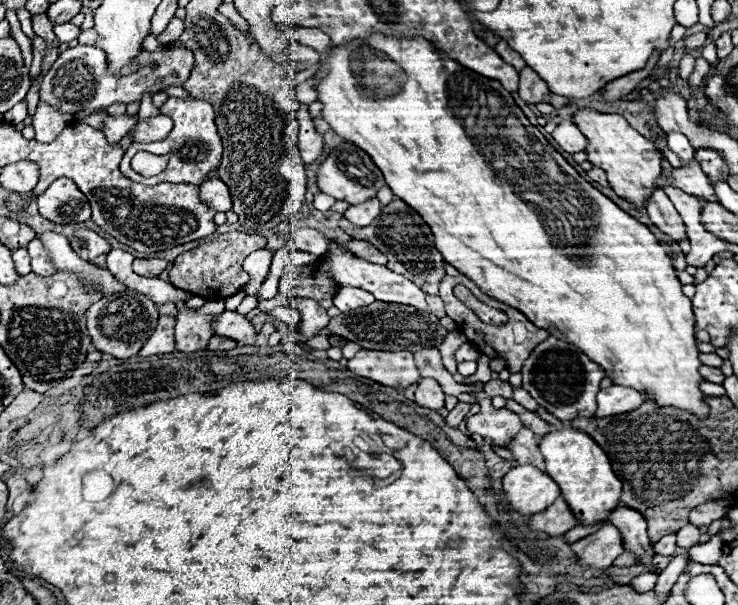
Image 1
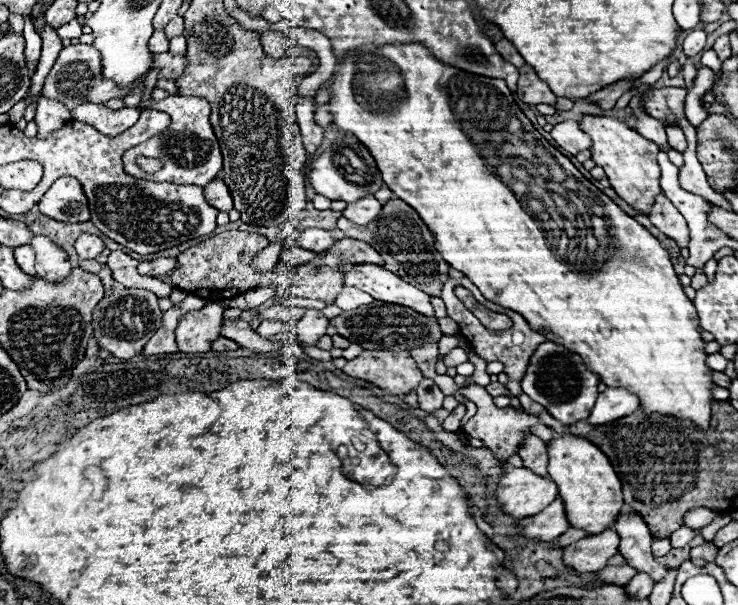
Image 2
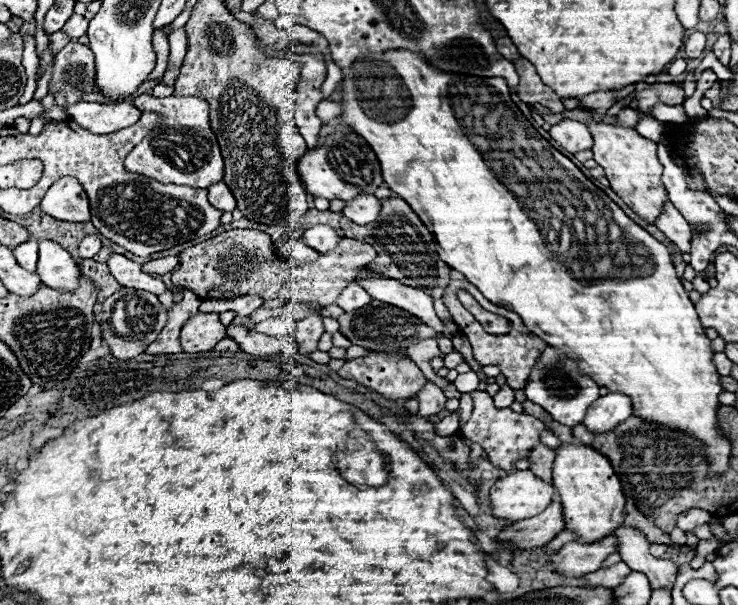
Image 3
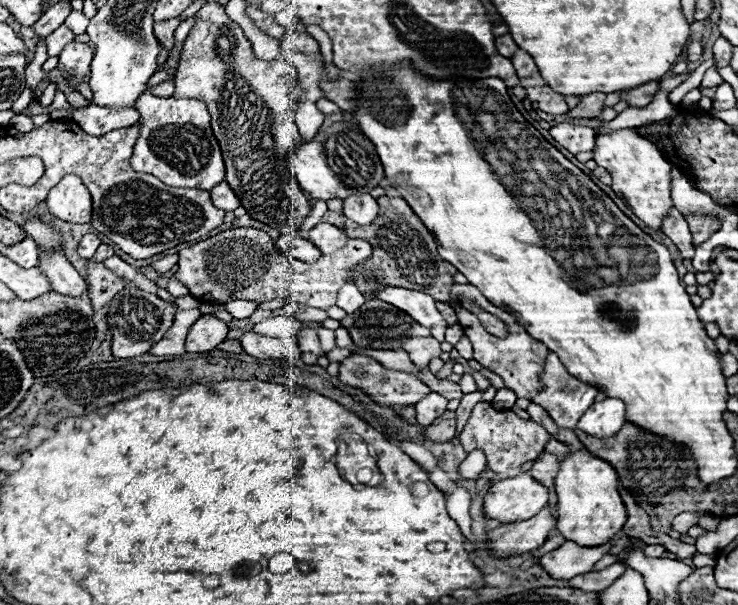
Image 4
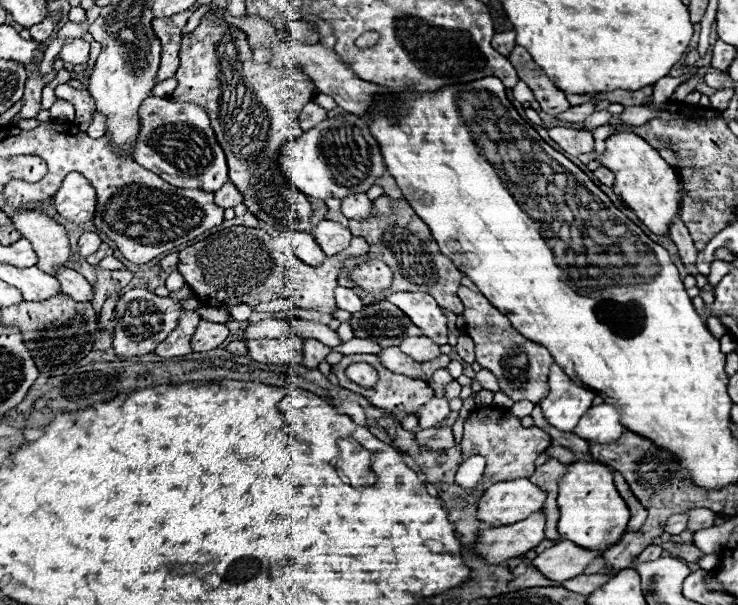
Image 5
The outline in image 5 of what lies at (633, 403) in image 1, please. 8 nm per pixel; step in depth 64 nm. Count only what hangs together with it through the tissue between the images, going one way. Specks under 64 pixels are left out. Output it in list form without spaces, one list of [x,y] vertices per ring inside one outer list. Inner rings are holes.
[[[612,404],[592,406],[578,422],[574,432],[590,442],[614,442],[624,432],[620,424],[620,408]]]

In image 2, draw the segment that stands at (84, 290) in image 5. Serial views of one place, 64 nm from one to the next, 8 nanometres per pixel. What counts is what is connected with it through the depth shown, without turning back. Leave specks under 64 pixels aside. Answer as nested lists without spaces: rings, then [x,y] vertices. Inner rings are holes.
[[[34,236],[30,244],[36,254],[38,278],[44,278],[48,282],[60,282],[70,274],[72,266],[68,262],[68,254],[62,248],[58,248],[52,240],[48,240],[46,236]]]

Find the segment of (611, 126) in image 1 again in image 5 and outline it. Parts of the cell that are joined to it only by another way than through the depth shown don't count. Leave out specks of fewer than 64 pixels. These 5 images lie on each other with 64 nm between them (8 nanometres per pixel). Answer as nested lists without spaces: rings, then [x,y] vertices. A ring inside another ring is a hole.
[[[616,132],[606,138],[606,150],[598,158],[600,166],[614,172],[614,192],[634,210],[634,214],[654,232],[668,234],[668,224],[680,210],[680,194],[678,194],[678,176],[672,166],[664,162],[664,158],[638,134],[634,132]]]

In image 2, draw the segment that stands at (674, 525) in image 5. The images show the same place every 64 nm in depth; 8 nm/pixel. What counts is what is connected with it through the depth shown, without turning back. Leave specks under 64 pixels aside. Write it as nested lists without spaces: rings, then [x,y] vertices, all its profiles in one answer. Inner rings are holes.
[[[692,508],[692,510],[688,510],[686,516],[684,516],[684,526],[694,528],[694,530],[704,528],[704,526],[708,526],[718,514],[720,514],[720,512],[716,512],[716,510],[712,510],[712,508]]]

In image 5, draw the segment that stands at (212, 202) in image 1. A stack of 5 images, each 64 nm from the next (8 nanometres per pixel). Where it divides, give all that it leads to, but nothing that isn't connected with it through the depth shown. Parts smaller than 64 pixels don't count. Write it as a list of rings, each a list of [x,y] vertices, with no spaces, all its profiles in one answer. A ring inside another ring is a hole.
[[[226,182],[216,194],[214,194],[214,202],[222,208],[234,208],[238,204],[242,204],[242,194],[238,192],[238,188],[232,182]]]

